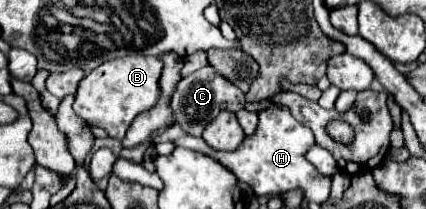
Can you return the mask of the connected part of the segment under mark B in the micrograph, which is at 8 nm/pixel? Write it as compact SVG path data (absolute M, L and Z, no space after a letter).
M121 57L109 59L103 65L95 67L77 89L75 111L87 123L93 123L107 131L109 137L121 141L135 115L151 109L159 97L159 77L163 63L157 57Z

